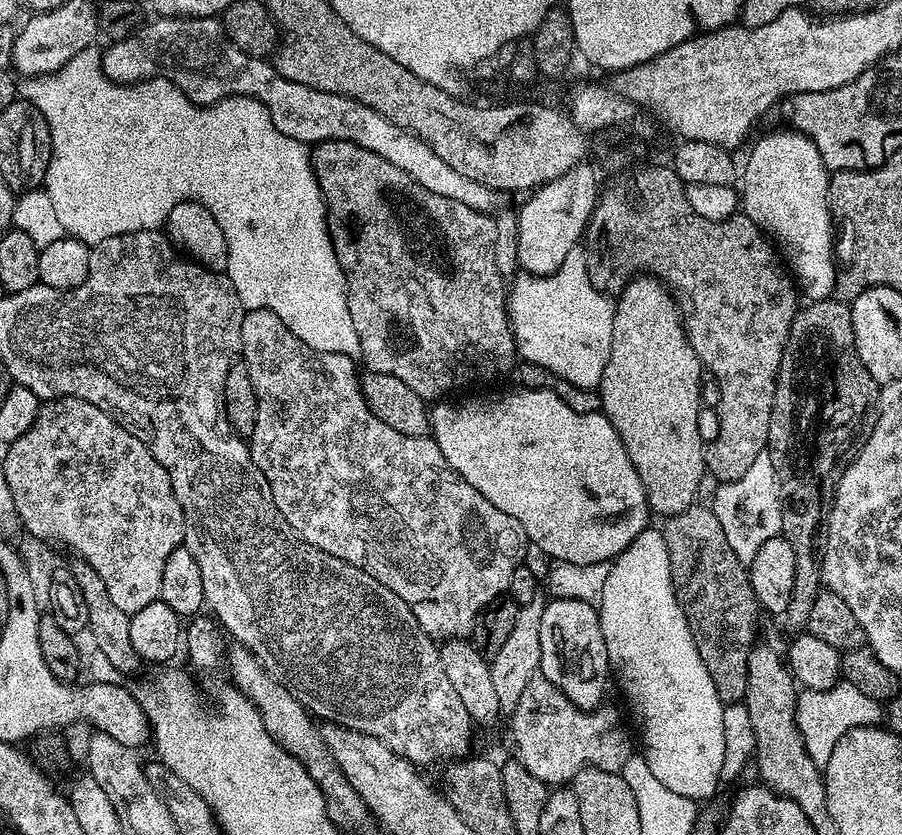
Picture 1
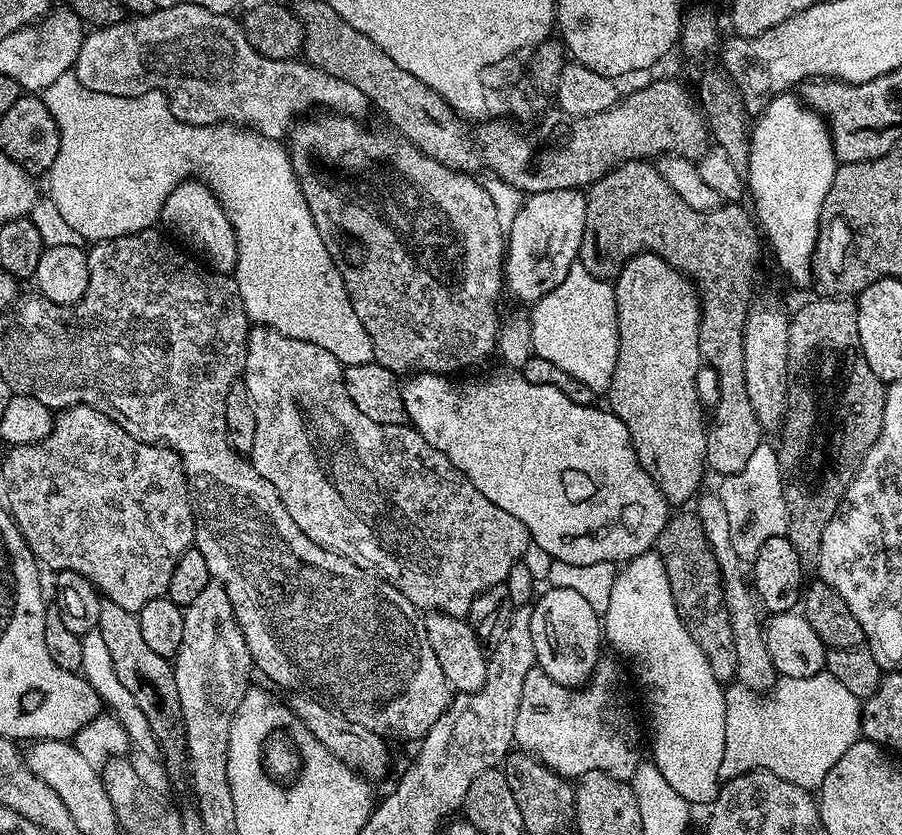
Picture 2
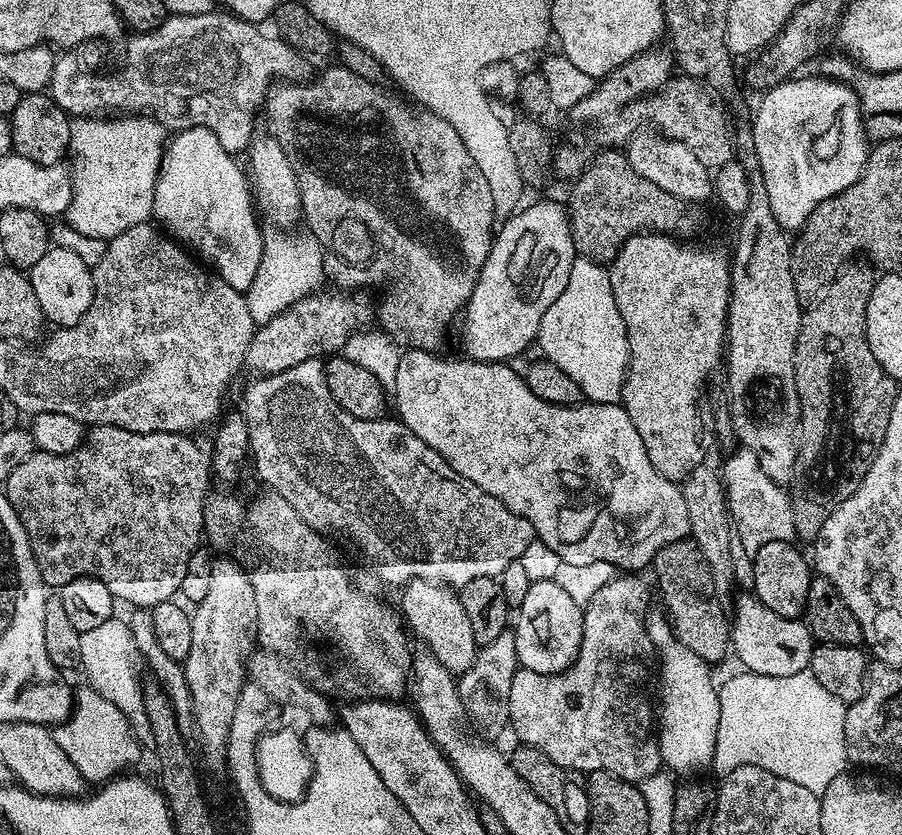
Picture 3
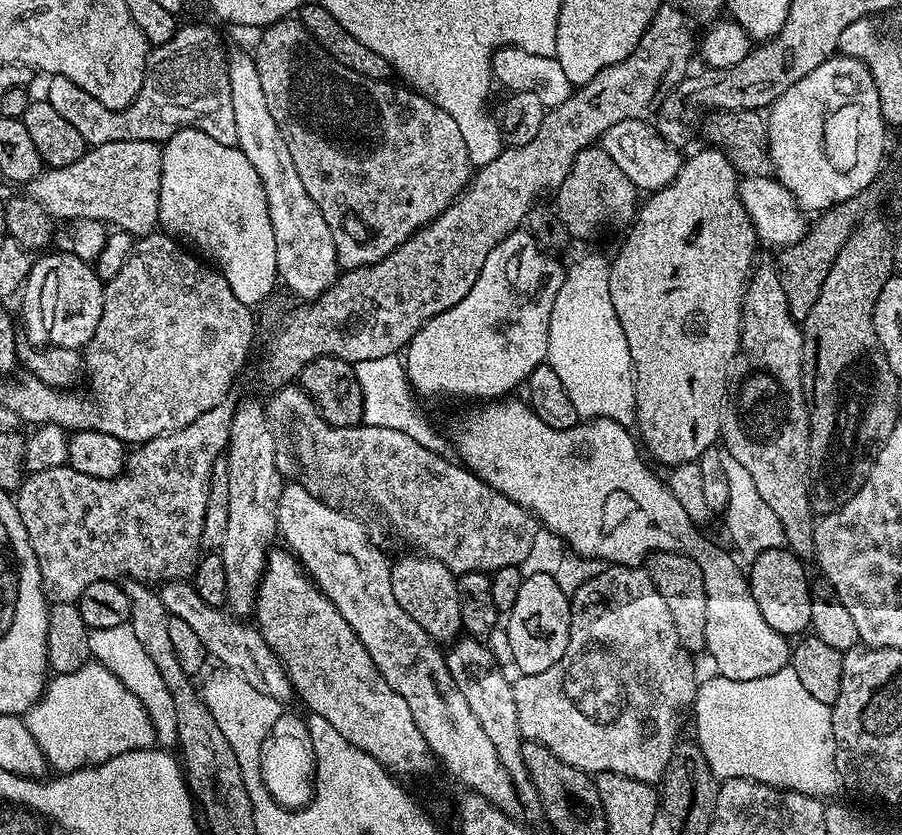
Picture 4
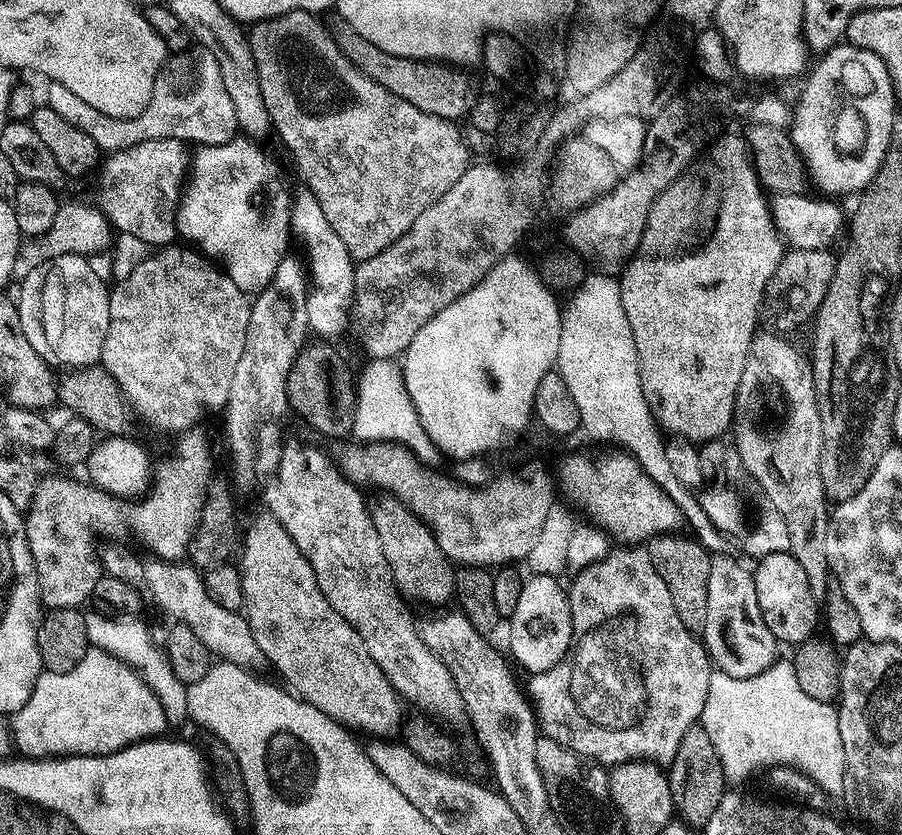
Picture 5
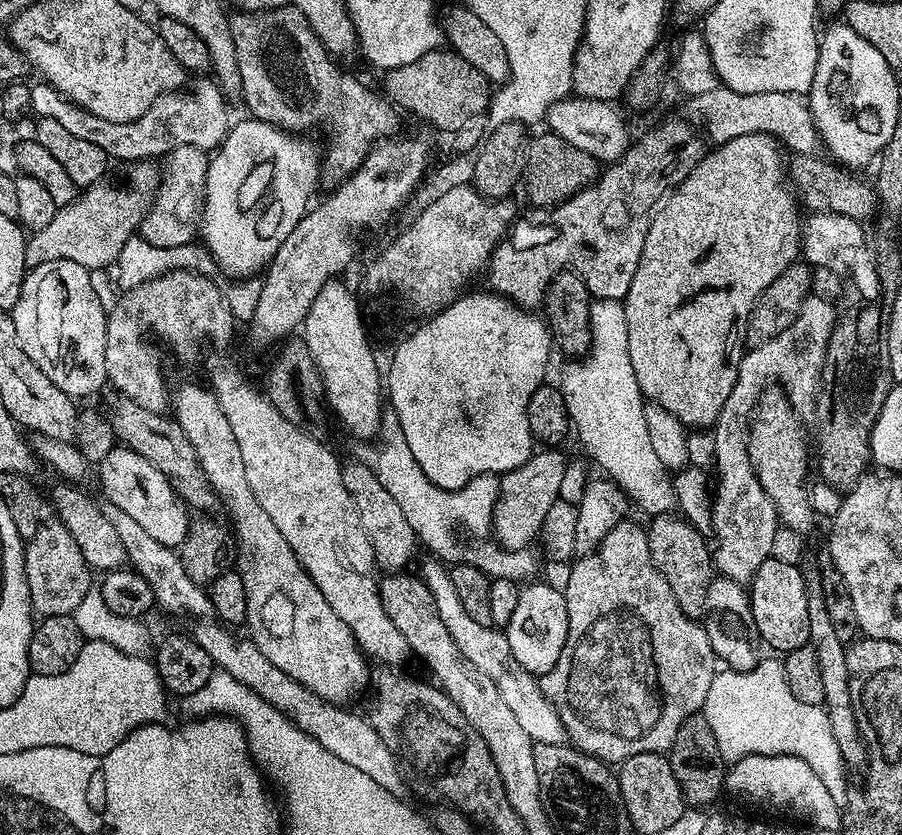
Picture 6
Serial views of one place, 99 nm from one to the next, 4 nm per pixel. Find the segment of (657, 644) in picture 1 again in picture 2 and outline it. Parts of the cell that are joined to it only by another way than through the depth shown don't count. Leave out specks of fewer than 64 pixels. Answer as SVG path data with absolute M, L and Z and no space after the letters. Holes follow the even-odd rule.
M653 550L638 554L617 571L613 589L610 590L608 607L603 609L602 612L602 632L606 637L607 643L609 640L626 659L636 660L637 666L640 667L640 684L648 691L648 708L652 711L651 759L658 766L658 770L662 770L662 778L666 778L666 782L670 782L670 786L674 786L674 790L678 790L678 794L682 794L682 798L686 798L689 805L711 805L722 787L720 767L722 766L722 750L726 750L726 702L724 701L724 688L722 687L722 682L718 678L714 678L714 670L710 670L710 662L706 662L706 654L702 654L702 650L698 647L698 642L694 642L694 638L690 638L690 630L686 630L686 626L674 606L674 598L670 594L670 582L666 578L666 566L659 552Z

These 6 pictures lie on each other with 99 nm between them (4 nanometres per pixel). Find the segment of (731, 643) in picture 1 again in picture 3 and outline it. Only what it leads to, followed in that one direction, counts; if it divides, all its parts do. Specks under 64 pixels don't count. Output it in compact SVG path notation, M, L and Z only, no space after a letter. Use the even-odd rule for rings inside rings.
M691 539L663 544L656 550L650 568L656 571L656 584L664 599L663 611L672 625L673 636L682 642L682 646L694 650L694 654L698 654L698 658L702 658L709 666L716 666L730 652L730 620L726 612L724 616L724 608L720 605L723 603L716 594L716 584L712 581L710 566L702 550L698 550Z

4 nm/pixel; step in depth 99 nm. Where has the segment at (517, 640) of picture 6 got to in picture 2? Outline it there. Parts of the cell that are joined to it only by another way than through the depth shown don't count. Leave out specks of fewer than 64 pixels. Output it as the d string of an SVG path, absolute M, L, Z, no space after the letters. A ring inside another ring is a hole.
M549 587L547 591L541 591L531 605L536 663L554 682L571 689L581 687L592 679L596 663L602 659L601 613L575 590Z

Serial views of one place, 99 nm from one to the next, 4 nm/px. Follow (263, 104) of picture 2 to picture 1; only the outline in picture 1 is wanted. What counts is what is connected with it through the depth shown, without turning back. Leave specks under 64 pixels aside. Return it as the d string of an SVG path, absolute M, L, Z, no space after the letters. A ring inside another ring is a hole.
M166 16L153 19L124 40L109 43L106 52L106 72L114 84L138 84L163 77L188 95L195 104L216 104L227 96L249 96L268 108L274 126L282 134L298 142L315 146L327 140L354 142L382 158L394 162L398 170L406 170L426 190L442 194L472 210L491 213L497 193L474 178L466 178L442 160L432 147L410 132L404 132L394 122L382 118L370 106L354 102L345 96L314 90L278 74L275 63L259 56L251 56L224 35L224 25L210 16Z

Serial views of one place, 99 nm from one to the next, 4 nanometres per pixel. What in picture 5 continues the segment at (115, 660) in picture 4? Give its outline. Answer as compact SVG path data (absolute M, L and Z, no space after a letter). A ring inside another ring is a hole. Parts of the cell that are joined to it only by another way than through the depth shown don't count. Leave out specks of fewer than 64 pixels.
M96 611L86 614L86 632L89 645L106 650L131 665L154 690L162 704L169 727L176 728L188 720L186 688L170 666L168 655L156 644L151 630L141 617L113 617Z

